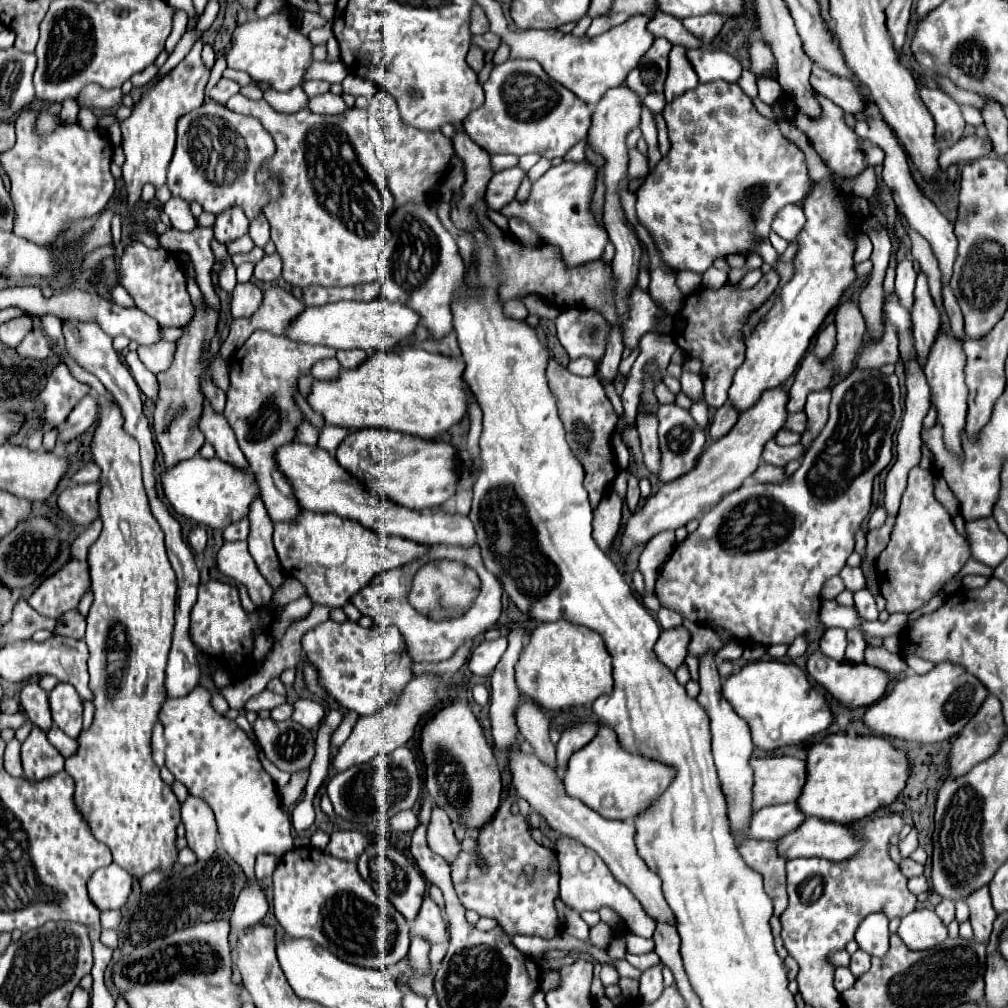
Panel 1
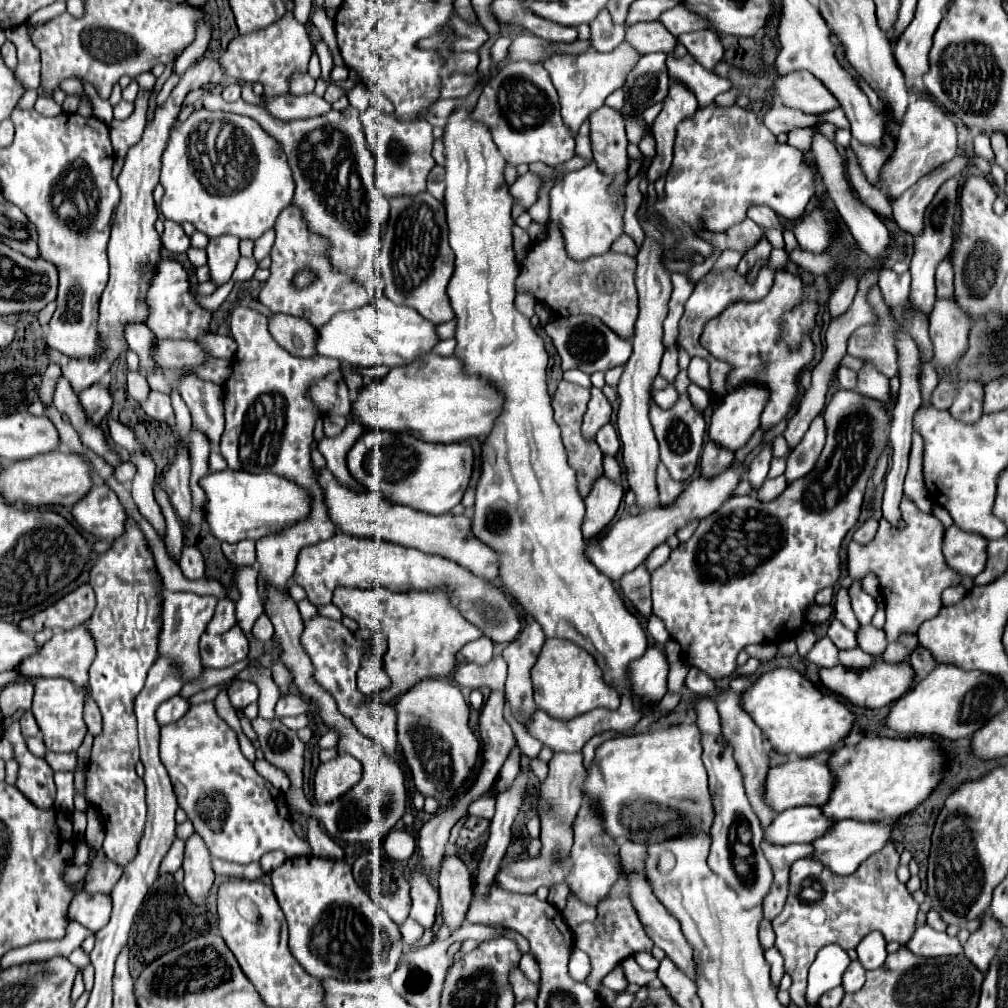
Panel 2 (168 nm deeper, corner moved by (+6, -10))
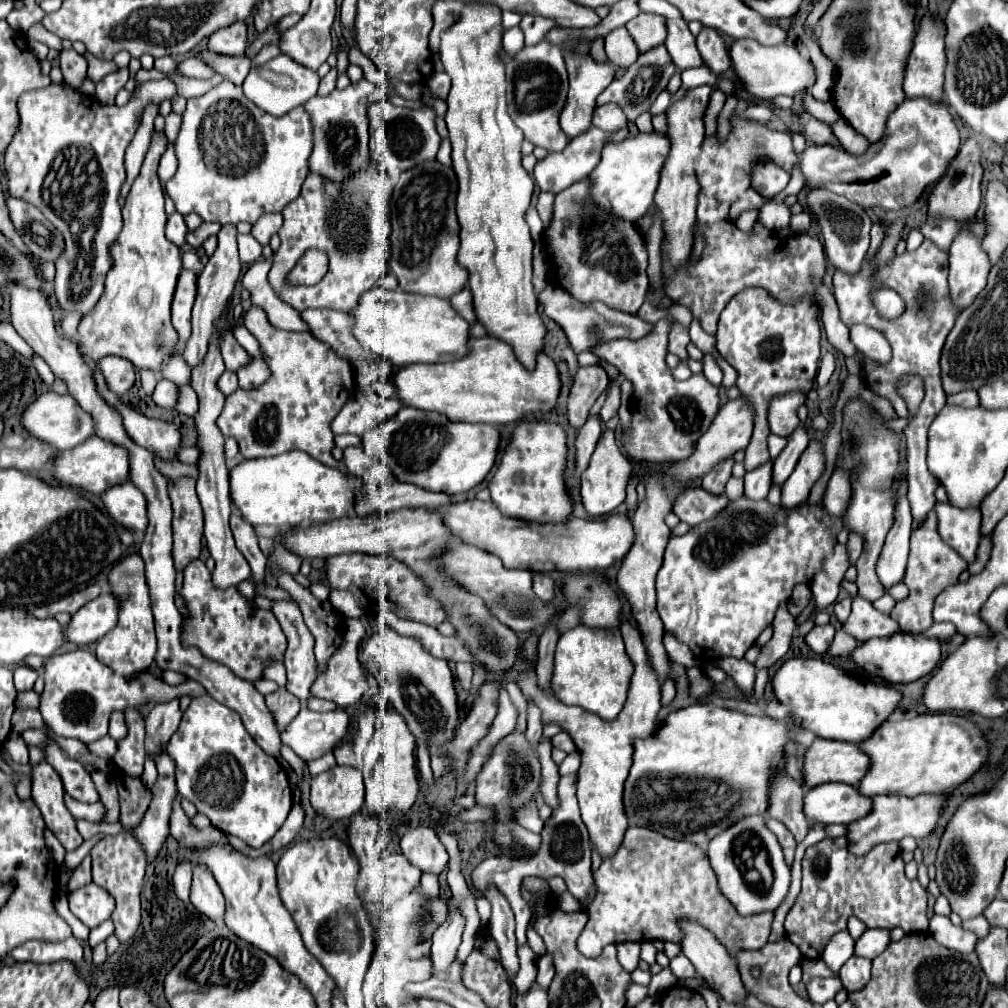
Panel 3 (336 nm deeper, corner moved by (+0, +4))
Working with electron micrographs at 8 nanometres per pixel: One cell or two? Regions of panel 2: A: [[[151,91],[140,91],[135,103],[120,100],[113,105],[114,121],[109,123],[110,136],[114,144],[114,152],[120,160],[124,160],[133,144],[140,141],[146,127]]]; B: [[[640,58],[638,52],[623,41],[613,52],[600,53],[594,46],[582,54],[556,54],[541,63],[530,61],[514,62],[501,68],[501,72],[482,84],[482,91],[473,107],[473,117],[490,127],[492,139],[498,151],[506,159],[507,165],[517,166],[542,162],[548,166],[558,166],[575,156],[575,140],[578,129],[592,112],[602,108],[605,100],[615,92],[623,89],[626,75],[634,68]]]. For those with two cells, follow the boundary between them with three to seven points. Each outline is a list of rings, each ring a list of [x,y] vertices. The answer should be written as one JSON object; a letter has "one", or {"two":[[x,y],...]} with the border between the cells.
{"A":{"two":[[135,103],[134,109],[123,120],[114,121]]},"B":{"two":[[541,62],[555,87],[562,121],[574,135]]}}

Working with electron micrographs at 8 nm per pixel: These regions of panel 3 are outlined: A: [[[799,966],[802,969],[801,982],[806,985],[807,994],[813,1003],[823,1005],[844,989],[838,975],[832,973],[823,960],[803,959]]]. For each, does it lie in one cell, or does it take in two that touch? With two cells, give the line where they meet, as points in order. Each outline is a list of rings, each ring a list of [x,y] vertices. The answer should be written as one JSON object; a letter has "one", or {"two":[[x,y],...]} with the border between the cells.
{"A":{"two":[[834,975],[814,977],[807,985]]}}

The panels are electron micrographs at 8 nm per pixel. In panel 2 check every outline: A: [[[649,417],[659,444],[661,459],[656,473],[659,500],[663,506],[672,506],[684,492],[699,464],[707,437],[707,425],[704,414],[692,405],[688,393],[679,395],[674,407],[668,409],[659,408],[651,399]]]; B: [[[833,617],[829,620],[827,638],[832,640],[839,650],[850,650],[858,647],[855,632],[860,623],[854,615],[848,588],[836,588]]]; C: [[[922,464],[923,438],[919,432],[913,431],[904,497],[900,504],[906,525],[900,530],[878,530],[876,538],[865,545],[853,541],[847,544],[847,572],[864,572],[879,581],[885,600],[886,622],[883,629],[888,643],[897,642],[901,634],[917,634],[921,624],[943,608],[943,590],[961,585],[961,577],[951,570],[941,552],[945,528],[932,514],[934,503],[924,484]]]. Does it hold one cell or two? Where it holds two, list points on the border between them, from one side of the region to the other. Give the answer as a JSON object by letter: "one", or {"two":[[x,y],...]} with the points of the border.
{"A":{"two":[[661,462],[672,479],[686,482]]},"B":{"two":[[833,617],[835,616],[854,632]]},"C":{"two":[[904,497],[911,500],[921,510],[931,512]]}}

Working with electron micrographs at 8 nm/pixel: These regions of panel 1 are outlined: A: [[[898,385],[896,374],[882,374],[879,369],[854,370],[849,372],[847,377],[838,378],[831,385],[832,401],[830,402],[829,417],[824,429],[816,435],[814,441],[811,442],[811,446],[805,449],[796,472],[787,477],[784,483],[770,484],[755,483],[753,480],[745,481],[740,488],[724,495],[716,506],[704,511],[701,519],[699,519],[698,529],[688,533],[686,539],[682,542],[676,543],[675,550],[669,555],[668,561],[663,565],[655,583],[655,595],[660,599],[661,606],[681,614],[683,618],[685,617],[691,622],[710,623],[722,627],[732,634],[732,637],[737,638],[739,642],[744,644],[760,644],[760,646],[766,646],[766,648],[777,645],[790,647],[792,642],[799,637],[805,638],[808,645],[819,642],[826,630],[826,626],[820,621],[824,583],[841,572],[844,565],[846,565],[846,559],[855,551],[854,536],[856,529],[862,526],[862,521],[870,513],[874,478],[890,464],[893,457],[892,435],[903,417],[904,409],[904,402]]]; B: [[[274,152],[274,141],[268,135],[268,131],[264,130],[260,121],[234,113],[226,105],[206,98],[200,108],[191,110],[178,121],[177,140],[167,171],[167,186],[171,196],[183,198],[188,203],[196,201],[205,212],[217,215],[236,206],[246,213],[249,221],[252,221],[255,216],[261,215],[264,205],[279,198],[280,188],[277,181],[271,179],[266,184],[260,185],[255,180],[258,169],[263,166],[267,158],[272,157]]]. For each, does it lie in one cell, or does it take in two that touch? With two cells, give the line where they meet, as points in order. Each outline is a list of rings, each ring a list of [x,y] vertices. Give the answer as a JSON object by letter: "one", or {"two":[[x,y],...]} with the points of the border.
{"A":"one","B":"one"}

